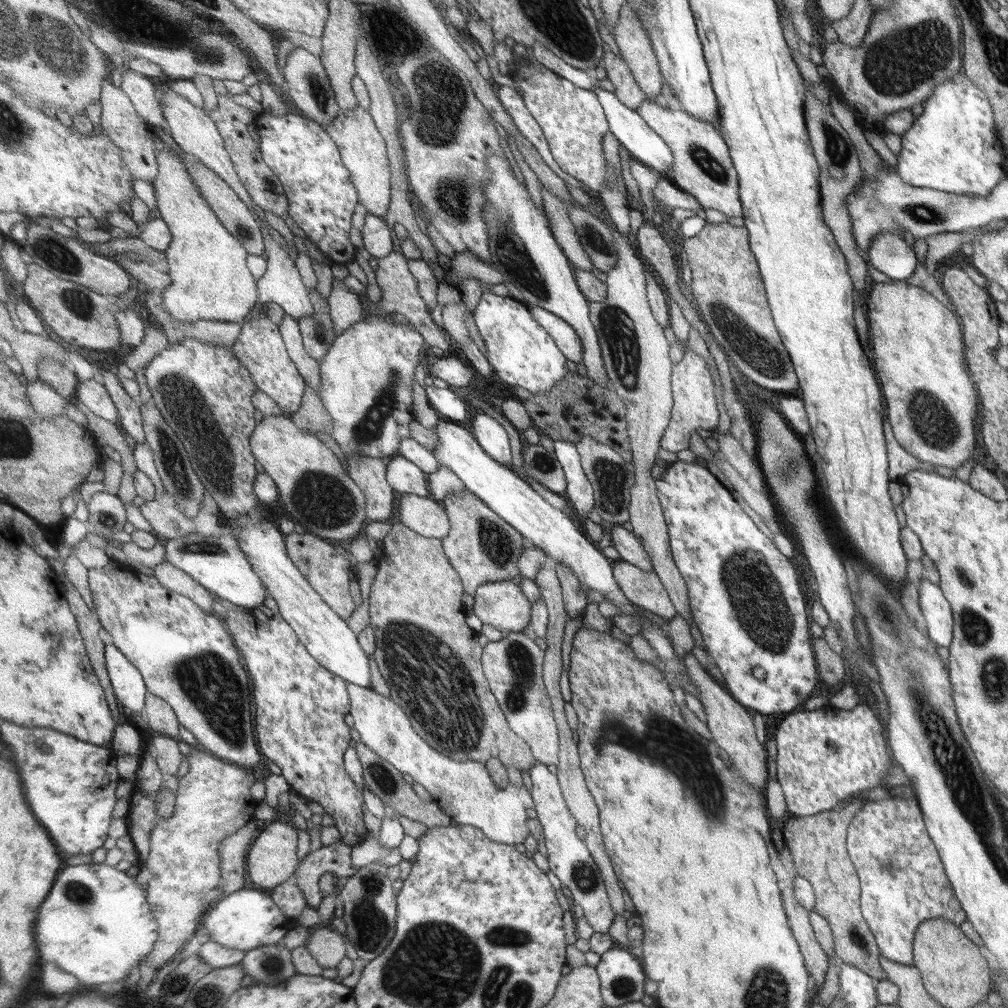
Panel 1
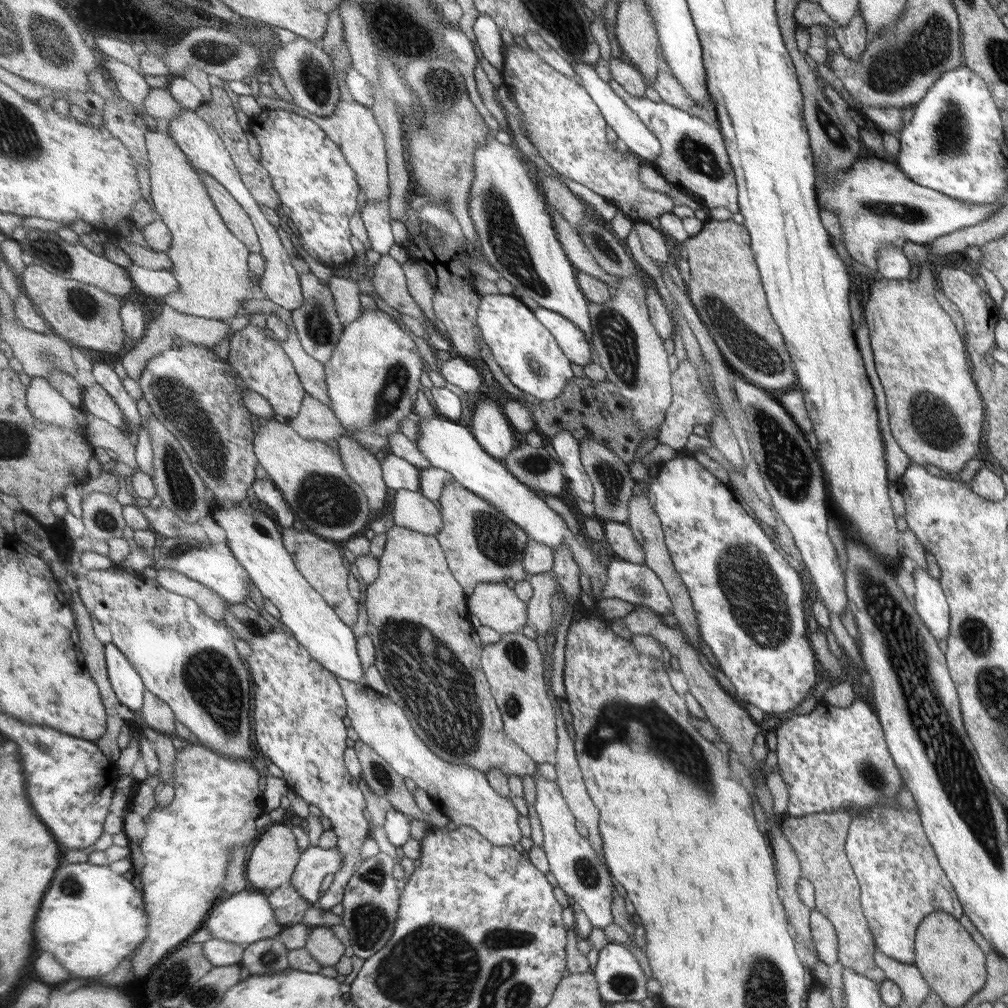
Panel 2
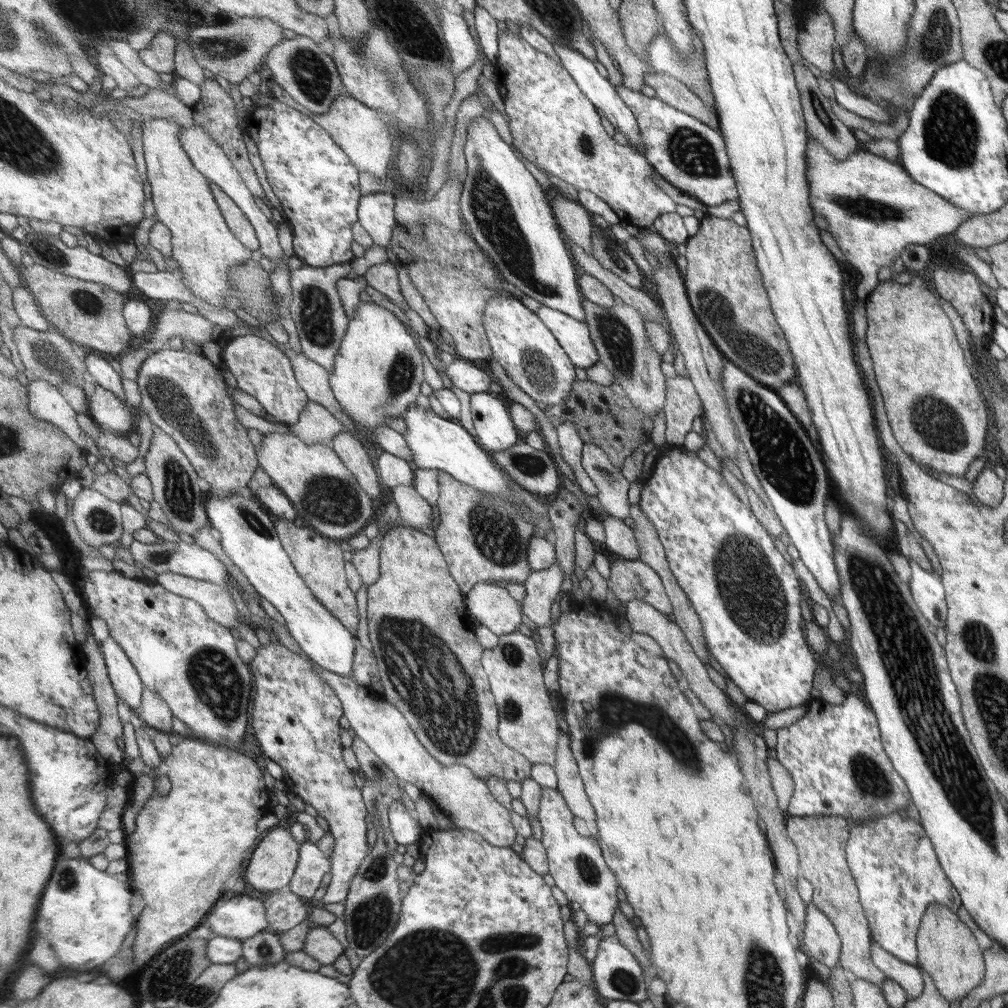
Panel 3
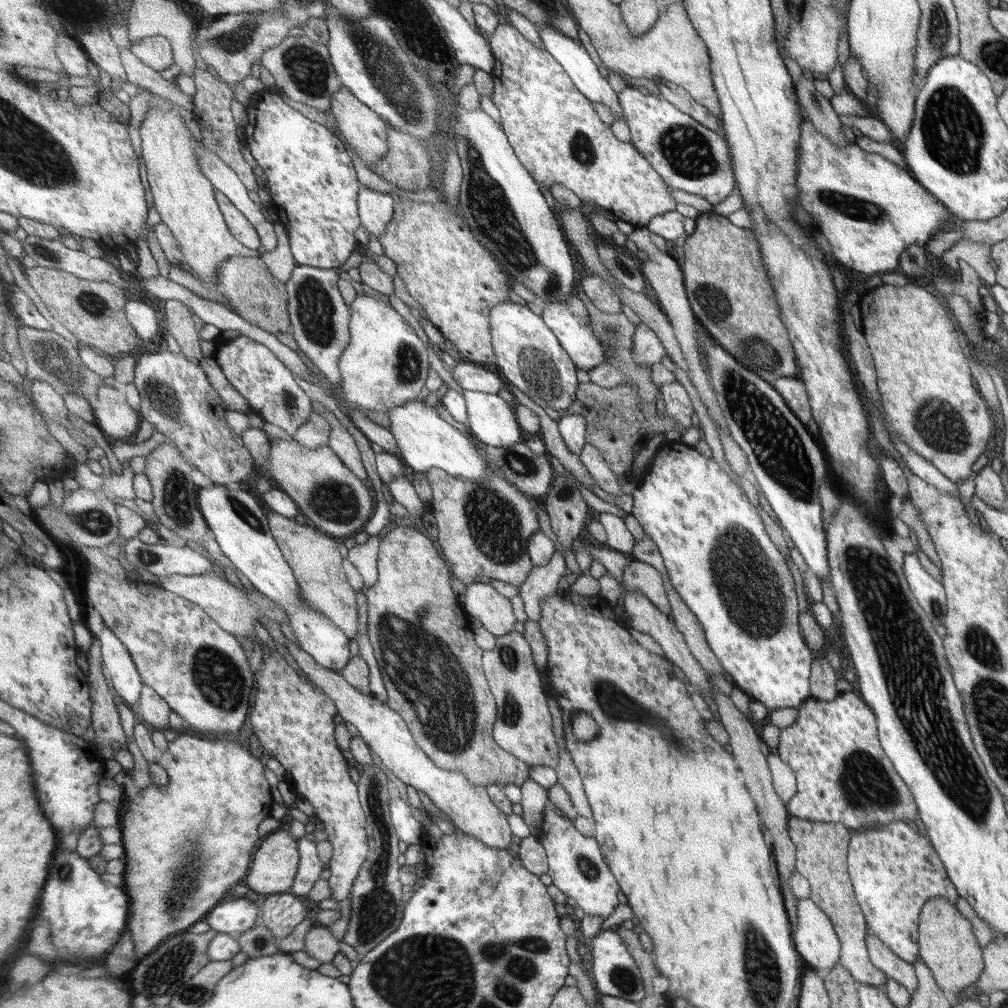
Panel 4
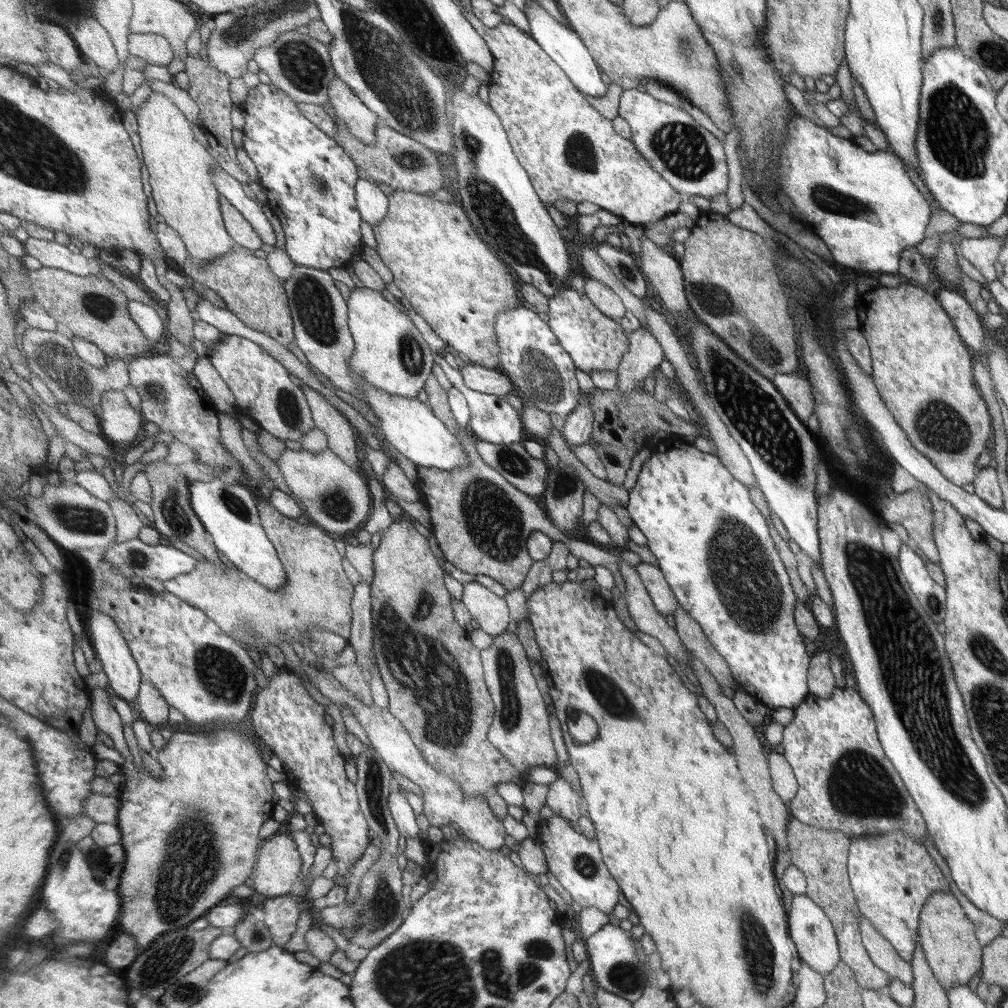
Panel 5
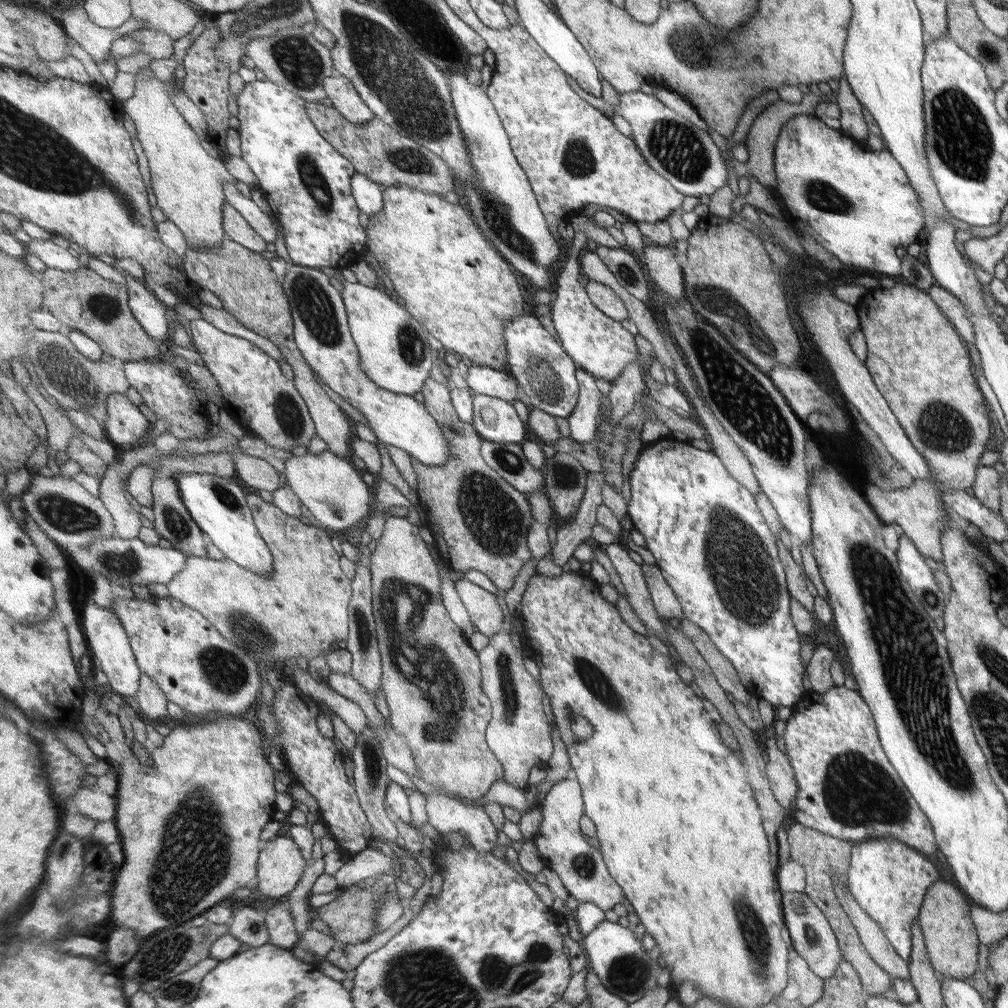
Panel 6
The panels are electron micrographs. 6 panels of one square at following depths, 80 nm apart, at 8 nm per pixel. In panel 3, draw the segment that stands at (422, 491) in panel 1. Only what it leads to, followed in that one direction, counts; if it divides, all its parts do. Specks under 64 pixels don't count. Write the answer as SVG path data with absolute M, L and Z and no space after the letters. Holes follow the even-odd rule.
M383 452L376 458L376 461L378 475L391 489L399 485L411 486L414 484L415 466L413 463L390 452Z

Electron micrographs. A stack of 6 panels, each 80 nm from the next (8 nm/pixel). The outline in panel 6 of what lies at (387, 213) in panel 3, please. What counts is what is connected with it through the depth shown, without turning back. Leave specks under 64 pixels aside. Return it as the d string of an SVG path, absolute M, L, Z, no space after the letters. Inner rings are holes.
M357 173L353 175L352 191L355 200L358 201L360 210L372 217L384 207L383 186L367 175Z

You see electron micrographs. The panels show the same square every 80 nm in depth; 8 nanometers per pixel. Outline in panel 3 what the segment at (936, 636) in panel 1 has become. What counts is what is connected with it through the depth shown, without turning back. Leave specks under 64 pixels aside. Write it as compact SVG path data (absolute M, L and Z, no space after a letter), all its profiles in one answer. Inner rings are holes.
M908 559L908 565L911 571L908 590L914 597L915 605L932 627L943 627L947 610L945 590L939 578L923 571L914 560Z

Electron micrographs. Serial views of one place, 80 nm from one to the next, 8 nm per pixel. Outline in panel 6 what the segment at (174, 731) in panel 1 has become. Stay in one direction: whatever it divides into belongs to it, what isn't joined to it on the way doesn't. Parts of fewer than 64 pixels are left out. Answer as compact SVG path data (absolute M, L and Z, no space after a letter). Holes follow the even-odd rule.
M147 673L141 675L140 687L136 696L141 712L151 720L156 721L162 716L168 716L167 704L170 700L161 685Z

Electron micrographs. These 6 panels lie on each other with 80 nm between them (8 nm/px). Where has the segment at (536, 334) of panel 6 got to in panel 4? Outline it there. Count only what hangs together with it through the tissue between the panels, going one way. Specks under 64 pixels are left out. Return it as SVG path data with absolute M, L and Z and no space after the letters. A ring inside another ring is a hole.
M502 302L492 310L491 330L501 375L539 406L558 412L567 410L578 398L578 366L563 348L558 336L542 316L515 302Z

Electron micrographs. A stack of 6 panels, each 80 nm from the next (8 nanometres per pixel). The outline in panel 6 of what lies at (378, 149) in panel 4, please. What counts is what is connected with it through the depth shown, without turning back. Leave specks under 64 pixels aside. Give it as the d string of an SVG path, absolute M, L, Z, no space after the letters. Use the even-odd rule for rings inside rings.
M339 74L337 77L326 78L324 84L333 107L352 124L361 126L376 118L371 108L359 96L359 92L350 78Z

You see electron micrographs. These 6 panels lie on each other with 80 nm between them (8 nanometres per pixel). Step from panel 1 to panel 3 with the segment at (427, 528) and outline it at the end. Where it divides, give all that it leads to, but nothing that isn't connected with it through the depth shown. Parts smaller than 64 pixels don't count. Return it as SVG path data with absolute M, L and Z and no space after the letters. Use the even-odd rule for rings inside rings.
M414 485L392 489L392 498L400 508L400 518L413 528L428 527L433 520L433 506L419 494Z

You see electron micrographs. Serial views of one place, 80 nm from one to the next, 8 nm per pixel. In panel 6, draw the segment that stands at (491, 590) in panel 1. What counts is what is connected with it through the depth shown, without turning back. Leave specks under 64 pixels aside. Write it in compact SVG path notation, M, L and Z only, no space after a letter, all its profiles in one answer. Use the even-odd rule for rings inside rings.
M468 579L458 580L455 585L474 628L489 638L501 633L501 624L506 617L499 598L491 590Z

